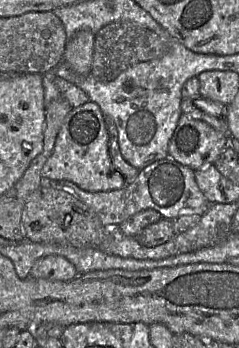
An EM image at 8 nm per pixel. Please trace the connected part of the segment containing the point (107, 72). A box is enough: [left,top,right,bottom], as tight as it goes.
[91,22,166,82]

